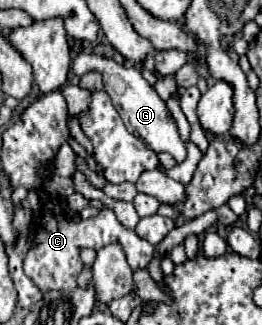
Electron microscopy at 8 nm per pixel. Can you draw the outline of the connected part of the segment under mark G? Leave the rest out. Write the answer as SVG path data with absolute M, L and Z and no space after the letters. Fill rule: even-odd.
M81 52L73 64L71 64L71 70L73 74L77 76L83 76L87 74L89 70L97 70L103 74L103 84L105 84L105 92L111 96L113 100L113 106L117 108L117 112L121 114L123 118L123 124L125 128L137 136L147 148L151 148L153 152L161 154L161 152L167 152L175 158L175 162L183 162L187 158L187 146L183 142L183 138L179 136L179 130L177 130L177 124L175 120L169 116L169 110L167 110L167 104L153 92L151 84L141 76L141 72L137 72L135 68L125 68L109 58L101 58L101 56L95 56L95 54L87 54L87 52Z

